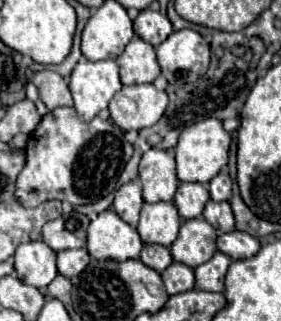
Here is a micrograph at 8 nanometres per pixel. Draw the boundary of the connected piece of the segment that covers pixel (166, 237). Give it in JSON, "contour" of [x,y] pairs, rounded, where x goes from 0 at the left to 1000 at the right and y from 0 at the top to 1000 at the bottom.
{"contour":[[[520,632],[498,664],[491,726],[512,757],[605,769],[633,738],[641,670],[619,632]]]}

